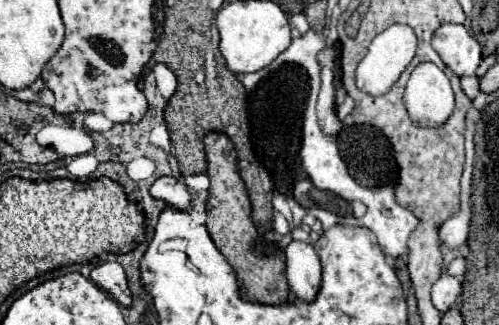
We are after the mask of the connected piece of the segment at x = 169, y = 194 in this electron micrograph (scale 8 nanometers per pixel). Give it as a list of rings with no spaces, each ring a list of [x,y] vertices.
[[[162,176],[162,178],[158,178],[158,180],[152,184],[150,194],[152,194],[152,198],[166,202],[166,206],[176,208],[176,210],[182,210],[182,212],[186,212],[186,210],[190,208],[190,202],[192,202],[192,196],[190,196],[186,184],[178,182],[178,180],[172,178],[172,176]]]

